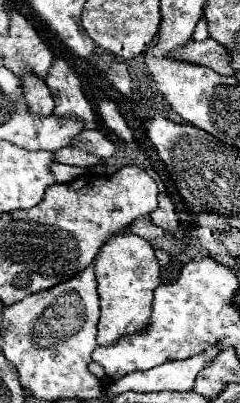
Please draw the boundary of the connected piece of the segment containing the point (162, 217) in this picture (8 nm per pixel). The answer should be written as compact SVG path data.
M159 194L159 208L151 214L151 222L169 234L173 234L177 230L179 218L177 218L175 206L167 194Z

